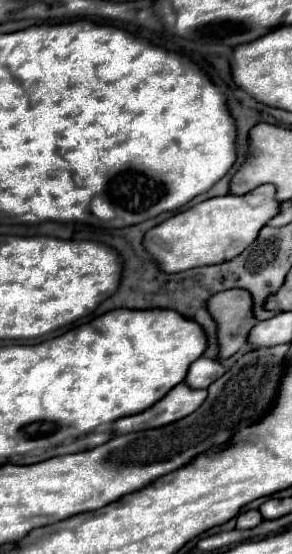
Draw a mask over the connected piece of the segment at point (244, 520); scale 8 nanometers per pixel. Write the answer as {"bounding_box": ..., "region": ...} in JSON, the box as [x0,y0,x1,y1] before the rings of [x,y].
{"bounding_box":[236,510,262,530],"region":[[[248,510],[248,512],[242,512],[236,520],[238,520],[238,524],[236,524],[238,530],[248,530],[248,528],[258,526],[262,522],[262,516],[258,510]]]}

